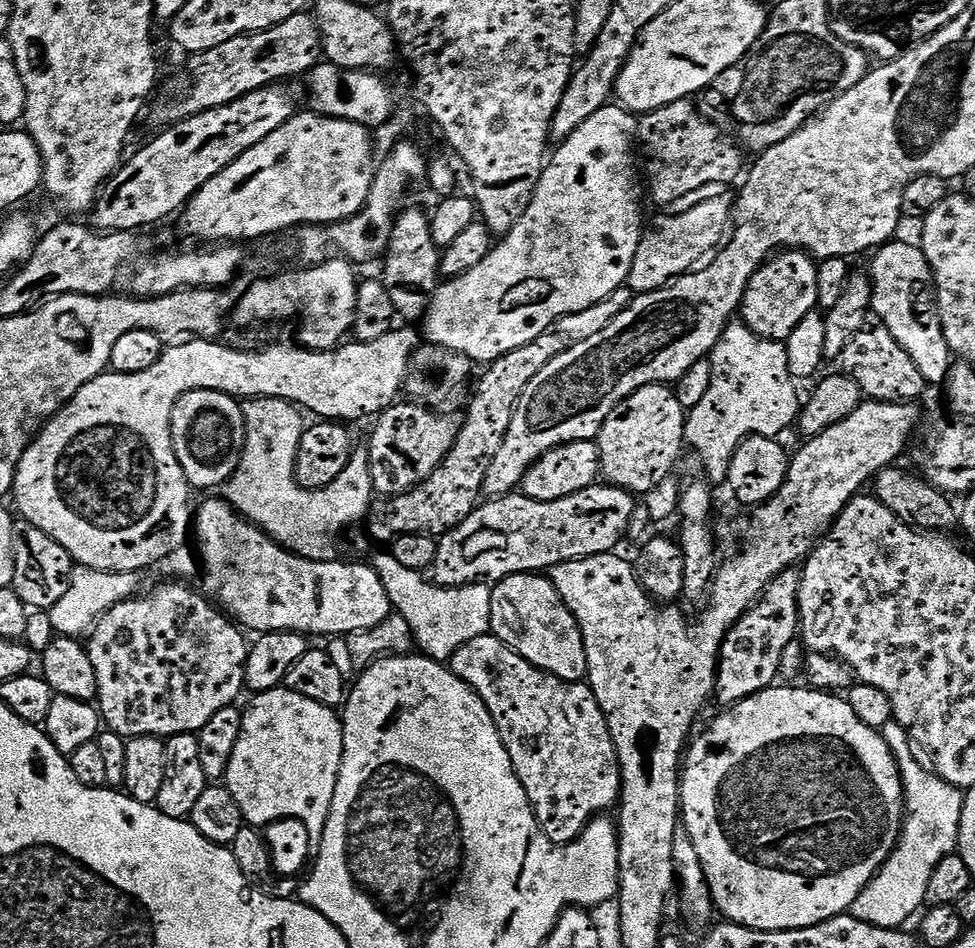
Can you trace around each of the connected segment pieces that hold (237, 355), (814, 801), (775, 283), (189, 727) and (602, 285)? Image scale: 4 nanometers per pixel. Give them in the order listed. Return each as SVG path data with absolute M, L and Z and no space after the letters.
M404 328L401 332L391 330L386 333L380 343L351 342L352 344L345 343L343 346L337 346L326 352L317 352L303 346L286 348L280 344L274 348L266 348L262 352L243 352L240 348L227 348L224 344L216 343L220 342L212 338L192 338L187 342L177 343L180 345L177 348L170 349L169 352L168 349L161 351L158 362L154 362L154 366L150 366L150 370L142 370L138 374L122 374L121 372L108 370L105 371L103 376L94 378L86 386L82 386L82 390L78 390L78 394L73 400L64 405L40 429L40 435L32 441L31 446L22 454L20 465L16 471L16 480L12 484L12 492L14 497L16 496L17 509L15 508L15 511L17 513L20 511L19 515L28 523L38 526L38 530L50 534L50 538L58 541L71 554L77 565L85 568L97 568L100 572L129 574L128 572L140 572L143 568L158 563L159 560L166 559L165 561L167 561L173 553L180 550L175 550L175 548L182 547L184 539L190 536L190 525L194 520L193 509L188 509L190 485L182 466L178 462L178 458L174 454L174 446L172 445L172 411L176 403L180 401L181 396L185 396L196 388L213 388L216 392L235 390L237 393L252 392L248 394L266 400L287 400L289 404L303 410L305 413L307 413L306 411L313 412L316 418L321 421L349 422L348 420L360 420L363 416L371 416L372 418L397 403L396 395L402 392L402 385L410 371L410 361L418 341L416 341L416 336L410 329Z
M771 686L763 690L768 698L762 698L762 691L756 692L740 703L721 711L721 716L705 730L704 737L697 742L696 749L694 744L687 753L686 767L682 772L682 824L686 829L686 835L691 838L698 850L704 873L708 876L708 889L712 892L715 907L724 915L722 917L725 921L741 924L742 927L753 928L756 931L768 932L805 928L821 924L835 916L845 915L858 898L860 891L868 885L868 881L883 868L897 845L895 839L864 836L868 832L868 816L876 820L880 812L892 812L895 808L905 807L904 783L900 781L900 767L896 765L896 758L892 755L890 746L877 729L875 732L866 721L856 717L855 710L843 700L845 698L843 695L818 692L808 686L778 687Z
M781 251L763 264L754 278L750 278L740 304L739 317L750 330L754 330L754 334L767 340L787 342L790 334L794 334L794 326L798 326L802 318L817 311L818 278L817 261L807 251Z
M176 582L180 584L164 584L157 592L152 592L149 596L136 596L125 598L118 601L110 611L104 613L90 629L92 637L86 640L88 657L90 662L94 662L94 674L98 678L98 690L96 691L96 700L98 701L98 711L102 717L103 723L107 725L111 731L117 732L118 735L131 738L133 736L158 736L161 738L169 738L176 735L186 735L188 733L198 734L202 730L202 726L206 726L206 722L210 722L210 718L214 718L214 714L218 714L218 710L223 708L231 708L237 703L236 699L240 696L240 691L245 691L244 683L244 667L248 661L249 641L244 641L245 633L231 619L226 622L220 622L216 628L198 628L198 632L188 630L188 622L186 622L186 602L188 602L188 587L184 582Z
M609 102L582 122L576 132L570 133L557 152L555 149L551 153L536 194L520 221L482 262L462 273L460 284L456 284L460 292L468 292L468 288L472 288L472 292L492 292L492 296L484 296L484 300L492 300L492 304L484 304L484 316L496 316L496 320L488 320L484 328L476 328L476 312L480 312L480 308L476 308L476 300L468 300L468 312L472 312L472 320L468 320L468 324L452 312L456 304L452 304L452 300L444 300L444 296L440 296L440 304L430 304L427 309L432 315L432 332L436 332L436 324L440 324L440 332L468 332L468 336L472 336L472 344L464 344L464 340L460 340L460 344L452 344L452 352L460 352L477 365L487 366L510 350L518 350L518 346L534 342L534 338L556 326L552 324L558 323L563 316L576 316L595 304L603 305L607 296L625 287L638 254L640 237L646 228L644 216L640 213L640 192L636 189L638 168L632 165L632 148L634 152L637 132L637 117L627 108Z

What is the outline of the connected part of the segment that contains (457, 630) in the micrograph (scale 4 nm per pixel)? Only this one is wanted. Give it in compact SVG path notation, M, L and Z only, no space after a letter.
M392 554L378 557L374 567L393 609L408 622L417 649L432 660L445 663L466 642L491 631L492 588L487 583L452 588L438 586L427 577L422 578L419 571L406 567Z

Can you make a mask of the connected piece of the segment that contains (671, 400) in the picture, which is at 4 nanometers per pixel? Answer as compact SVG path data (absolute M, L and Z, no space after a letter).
M648 384L627 396L601 426L598 443L603 479L631 494L654 490L673 475L672 467L680 451L685 451L685 419L686 410L680 405L677 393L667 384Z

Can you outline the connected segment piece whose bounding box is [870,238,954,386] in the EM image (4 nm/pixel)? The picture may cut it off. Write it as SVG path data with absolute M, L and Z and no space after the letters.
M900 238L885 244L872 258L872 272L870 271L872 281L871 311L874 313L875 319L877 316L880 319L877 321L882 327L890 330L890 334L894 334L898 346L902 346L902 350L906 350L906 354L910 354L910 358L914 358L914 366L918 366L922 378L929 385L943 385L948 378L948 371L954 363L954 353L948 348L942 330L942 322L936 305L936 283L932 277L930 262L926 262L924 252L919 246L915 243L903 244Z

